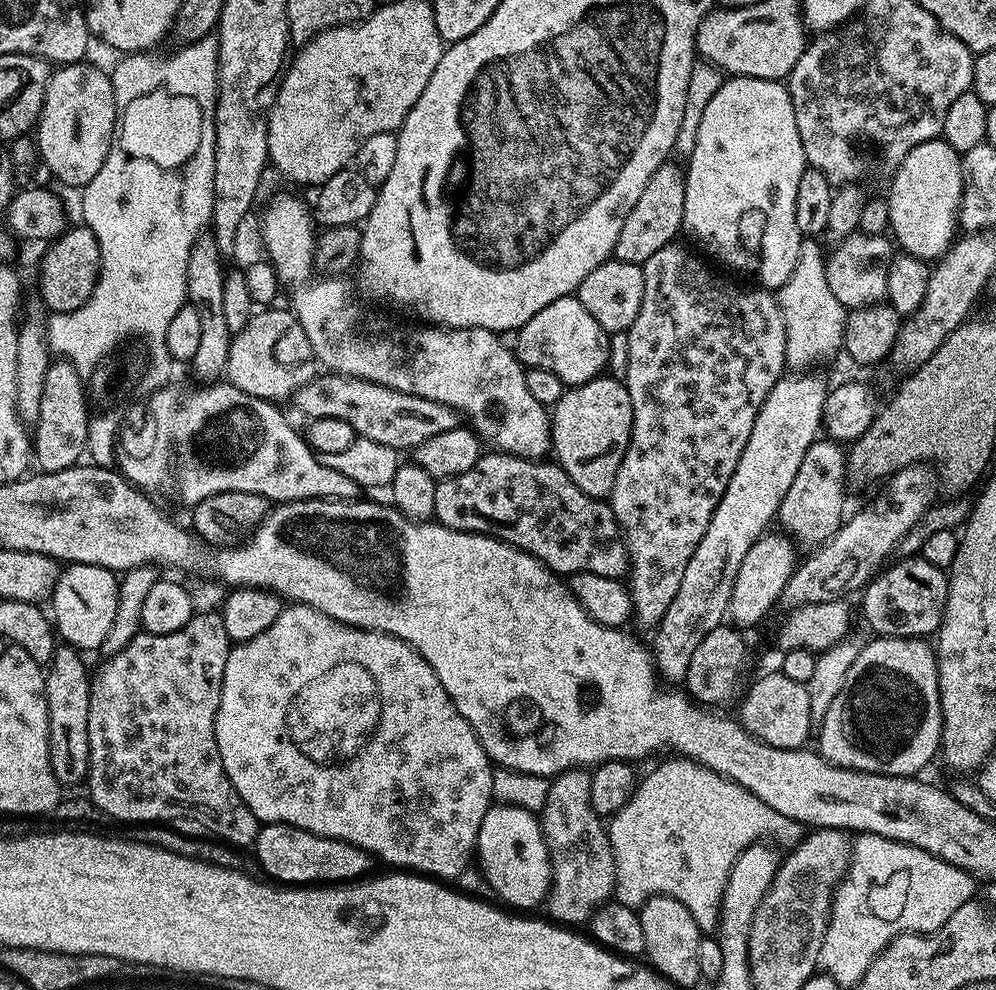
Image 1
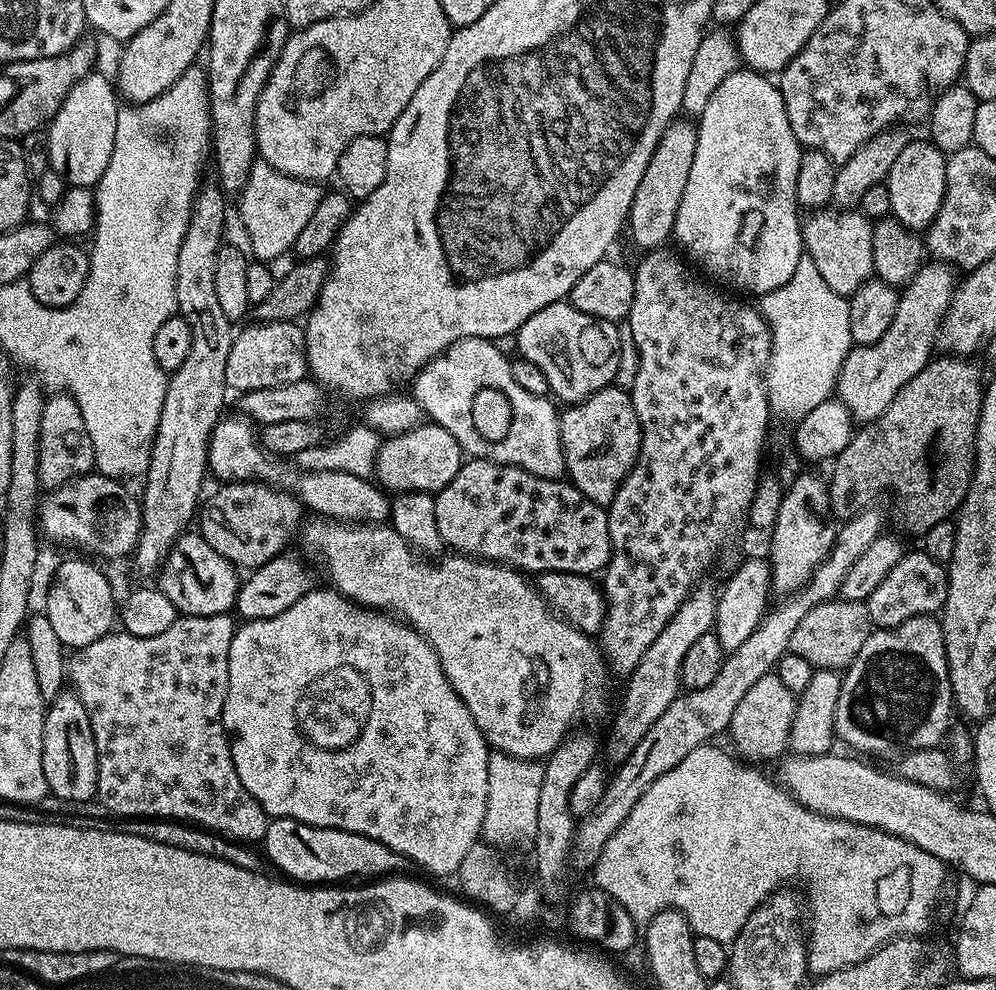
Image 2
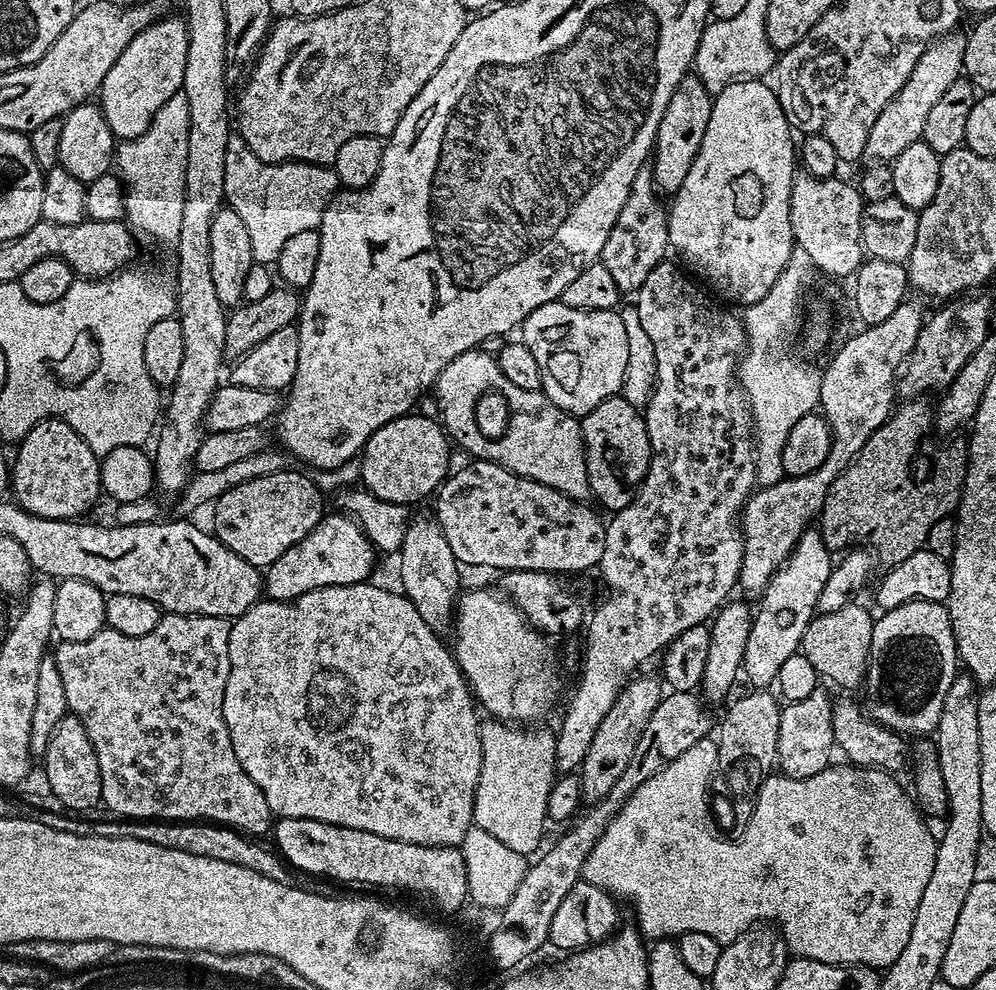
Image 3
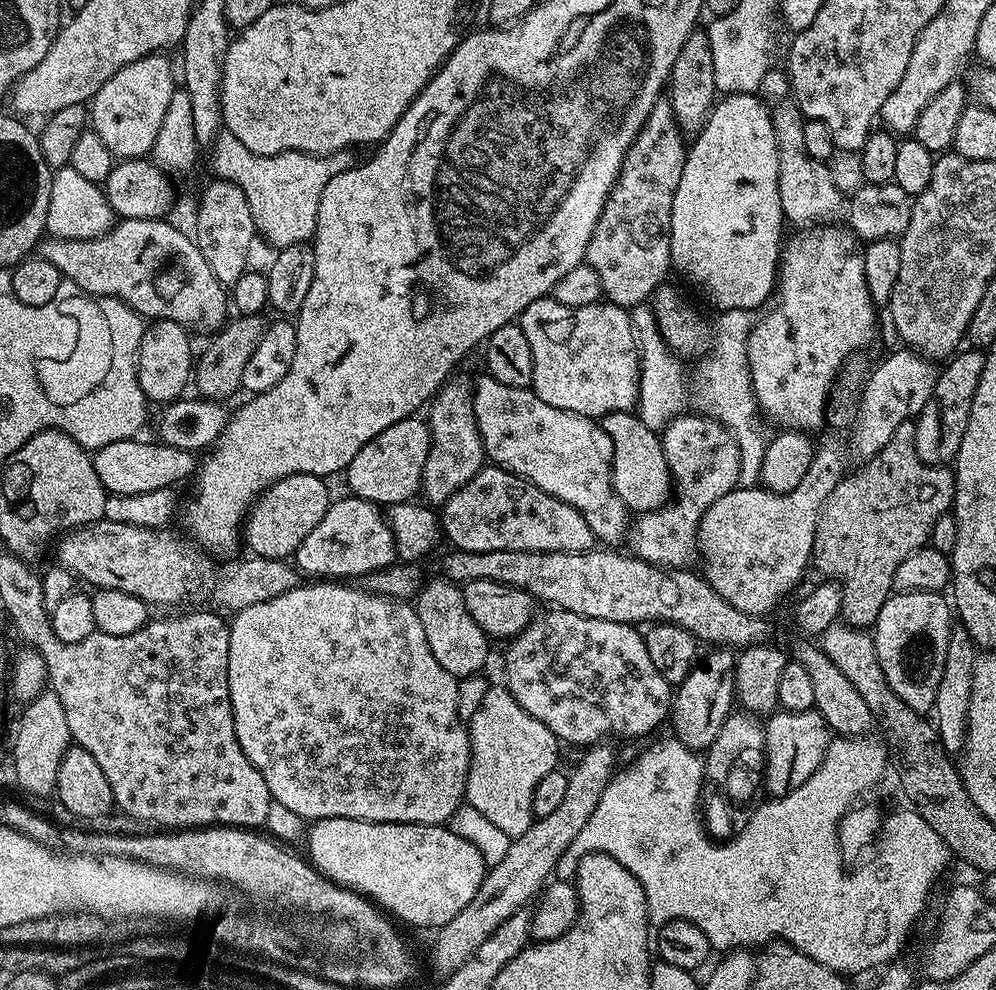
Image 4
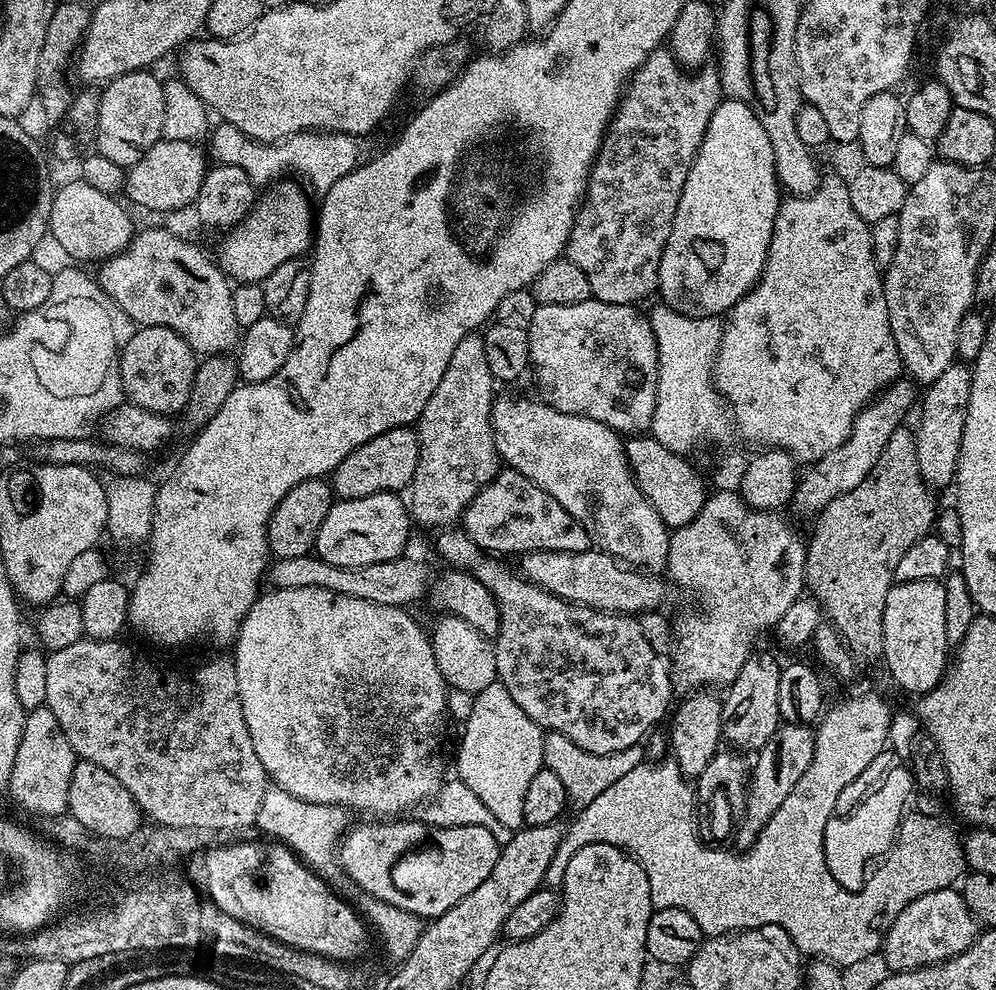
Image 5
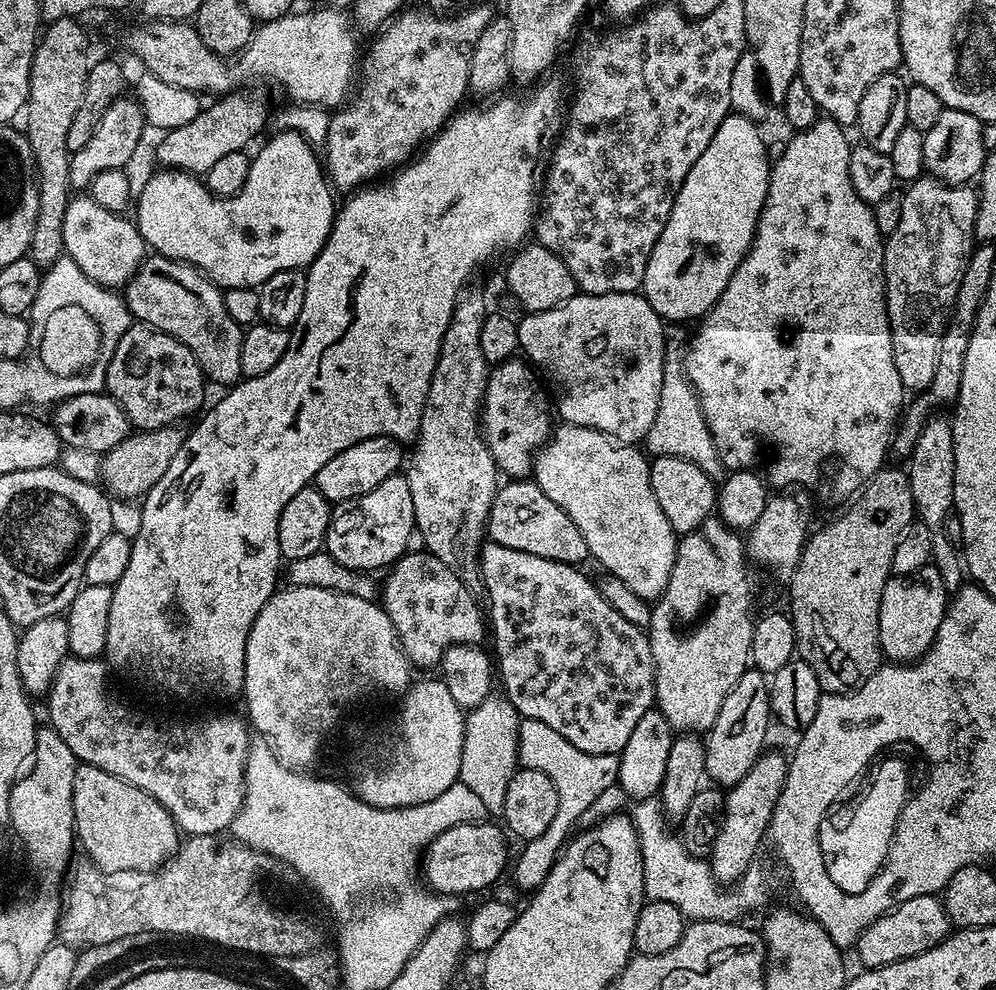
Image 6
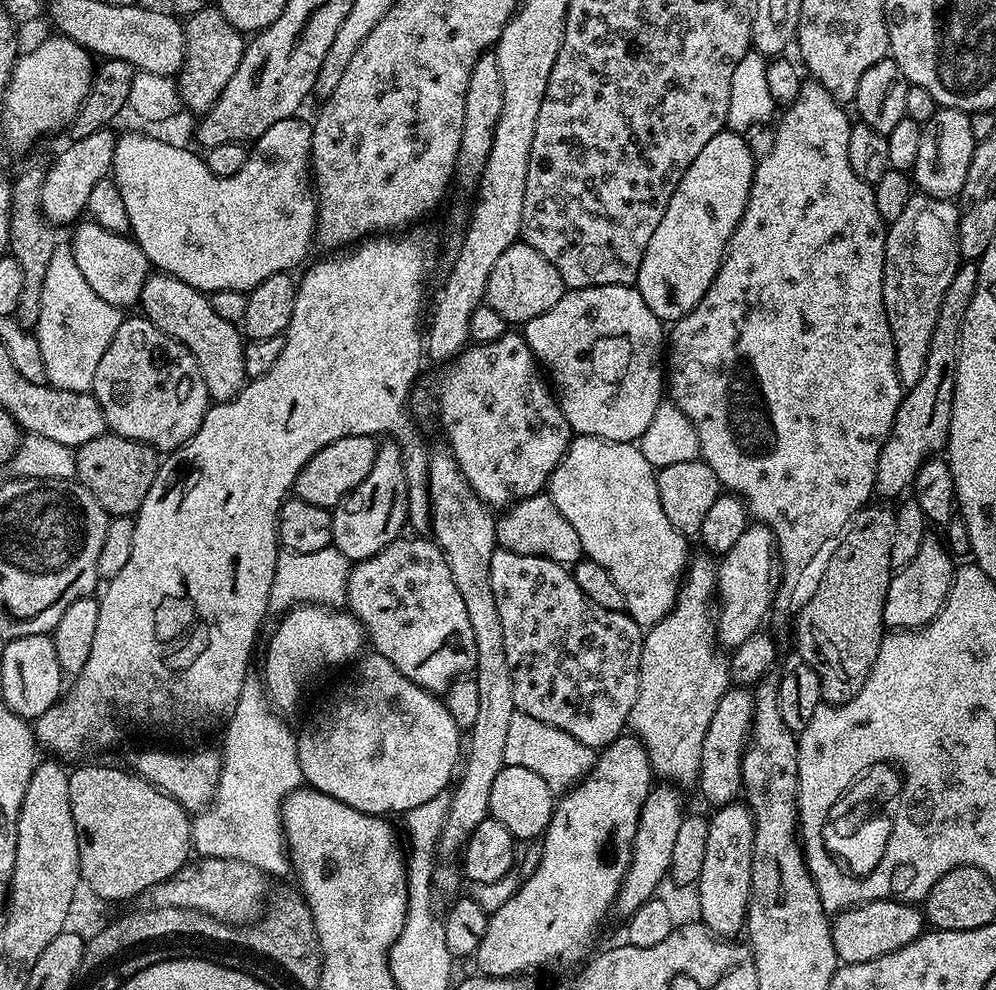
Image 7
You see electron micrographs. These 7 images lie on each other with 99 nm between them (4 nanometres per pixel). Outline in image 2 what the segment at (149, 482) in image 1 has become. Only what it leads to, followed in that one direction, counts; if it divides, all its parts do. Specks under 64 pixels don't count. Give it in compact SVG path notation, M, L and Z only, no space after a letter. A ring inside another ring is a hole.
M225 415L216 423L216 429L212 431L212 441L208 445L208 470L213 477L217 476L217 481L263 482L278 488L291 490L300 497L303 507L307 511L309 508L312 514L329 520L342 520L349 524L383 524L391 517L392 502L389 493L373 483L371 479L358 477L353 474L339 473L336 470L330 470L329 472L304 472L302 475L300 468L293 466L287 459L264 449L261 437L258 435L253 421L243 415L235 415Z

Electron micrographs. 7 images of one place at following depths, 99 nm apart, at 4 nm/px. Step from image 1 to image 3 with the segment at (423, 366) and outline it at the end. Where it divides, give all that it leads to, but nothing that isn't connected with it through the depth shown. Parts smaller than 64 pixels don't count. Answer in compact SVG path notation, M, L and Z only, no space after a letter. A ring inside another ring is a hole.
M488 350L458 354L458 358L454 358L454 362L450 362L450 366L446 366L446 370L442 370L436 380L434 393L440 403L438 416L445 432L453 441L460 440L461 446L469 452L469 457L500 464L514 474L542 482L573 500L583 501L589 495L589 490L584 442L580 438L580 420L551 404L543 391L518 390L518 386L509 382L506 374L502 374L496 365L495 355L491 351L484 351Z

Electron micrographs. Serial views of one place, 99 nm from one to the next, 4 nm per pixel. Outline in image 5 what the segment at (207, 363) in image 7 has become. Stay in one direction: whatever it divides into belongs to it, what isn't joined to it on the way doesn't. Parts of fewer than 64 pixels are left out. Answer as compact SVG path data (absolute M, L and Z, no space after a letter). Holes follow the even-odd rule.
M144 228L135 233L128 247L99 265L100 289L132 319L133 325L149 328L166 326L174 330L201 357L228 354L237 347L242 335L234 318L233 285L223 268L196 244L167 232L164 228Z

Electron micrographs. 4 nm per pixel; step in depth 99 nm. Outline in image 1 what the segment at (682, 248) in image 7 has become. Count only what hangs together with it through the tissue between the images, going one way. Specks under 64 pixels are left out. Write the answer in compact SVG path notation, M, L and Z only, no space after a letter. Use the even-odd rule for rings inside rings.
M734 76L725 79L718 94L710 98L706 110L702 110L702 122L698 126L698 138L694 142L692 155L687 157L684 185L686 186L686 206L684 207L685 233L696 236L696 240L712 256L717 256L728 268L753 276L755 283L765 290L778 290L790 278L798 262L801 234L794 222L794 202L798 199L798 182L802 178L806 161L802 150L802 138L798 138L798 122L794 118L794 106L787 87L779 80L763 80L749 76Z

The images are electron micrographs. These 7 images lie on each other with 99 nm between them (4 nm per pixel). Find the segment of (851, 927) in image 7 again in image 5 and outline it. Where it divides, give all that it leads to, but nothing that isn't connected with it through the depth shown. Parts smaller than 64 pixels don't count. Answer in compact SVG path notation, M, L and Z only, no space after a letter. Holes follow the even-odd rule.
M955 887L934 890L915 898L894 919L884 936L884 964L892 972L926 968L962 954L978 935L976 919L970 914L963 895Z

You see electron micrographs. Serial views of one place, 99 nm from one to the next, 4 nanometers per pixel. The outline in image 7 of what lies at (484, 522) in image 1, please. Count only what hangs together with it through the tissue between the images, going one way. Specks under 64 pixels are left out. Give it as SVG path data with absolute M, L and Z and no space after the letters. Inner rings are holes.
M547 494L528 496L511 505L496 521L496 543L514 554L541 556L565 566L575 566L584 556L582 542L578 542L578 530L562 518L562 510L554 506L552 497Z

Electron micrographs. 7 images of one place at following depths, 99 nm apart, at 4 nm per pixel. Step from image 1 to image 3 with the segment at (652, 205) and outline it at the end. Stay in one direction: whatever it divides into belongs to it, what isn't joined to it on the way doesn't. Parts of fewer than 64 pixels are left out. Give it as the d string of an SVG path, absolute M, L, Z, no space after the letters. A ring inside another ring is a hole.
M695 74L684 76L678 82L674 94L670 94L666 114L662 114L662 122L658 122L656 142L650 153L652 180L661 193L676 193L686 179L686 174L690 174L690 166L694 166L694 158L698 158L702 138L706 135L706 126L710 123L713 99L713 93L704 89Z

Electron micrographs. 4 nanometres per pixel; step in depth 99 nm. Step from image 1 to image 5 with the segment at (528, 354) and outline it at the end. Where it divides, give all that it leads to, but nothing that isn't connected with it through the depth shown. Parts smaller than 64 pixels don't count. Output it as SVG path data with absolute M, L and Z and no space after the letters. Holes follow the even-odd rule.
M595 298L573 304L541 304L535 310L537 312L533 314L532 321L527 321L526 327L530 342L530 372L531 375L536 375L536 384L540 387L541 394L539 393L539 395L542 397L543 403L566 414L594 418L594 422L602 422L607 428L613 428L614 431L621 434L647 433L652 427L652 419L654 418L656 383L658 382L658 346L654 342L651 319L645 313L643 316L639 312L641 310L639 307L630 304L611 304Z

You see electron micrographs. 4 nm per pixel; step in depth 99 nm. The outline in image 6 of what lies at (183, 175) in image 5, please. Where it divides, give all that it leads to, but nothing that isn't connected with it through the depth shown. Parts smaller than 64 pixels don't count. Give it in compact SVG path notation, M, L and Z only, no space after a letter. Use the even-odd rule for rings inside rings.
M237 90L229 92L217 99L212 104L201 110L190 122L181 128L165 131L156 148L157 165L168 170L179 170L193 174L206 174L218 158L225 154L234 154L247 149L248 143L264 128L264 123L269 123L268 108L256 96L251 96L251 91Z

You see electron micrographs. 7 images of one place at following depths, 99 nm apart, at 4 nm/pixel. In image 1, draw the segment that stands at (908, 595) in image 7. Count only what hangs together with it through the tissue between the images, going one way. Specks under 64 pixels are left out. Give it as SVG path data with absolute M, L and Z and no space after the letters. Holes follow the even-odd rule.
M876 636L869 644L865 643L860 649L858 658L846 670L846 682L842 682L842 690L830 702L830 710L826 710L823 720L819 721L820 745L818 751L828 763L839 768L848 768L851 772L873 772L883 776L910 776L915 777L931 762L937 759L940 751L940 735L944 729L942 712L940 710L940 691L938 690L938 666L936 665L936 654L933 645L927 639L919 636Z

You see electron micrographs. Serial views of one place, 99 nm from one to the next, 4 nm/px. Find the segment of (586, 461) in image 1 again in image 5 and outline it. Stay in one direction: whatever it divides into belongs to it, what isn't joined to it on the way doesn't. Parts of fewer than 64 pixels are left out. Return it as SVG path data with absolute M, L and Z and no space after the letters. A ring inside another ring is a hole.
M636 434L625 439L624 453L636 484L650 506L658 510L662 522L669 529L681 528L698 518L706 499L706 491L704 492L703 478L688 461L691 459L685 458L679 452L666 450L666 446L662 446L662 442L658 442L650 434Z

